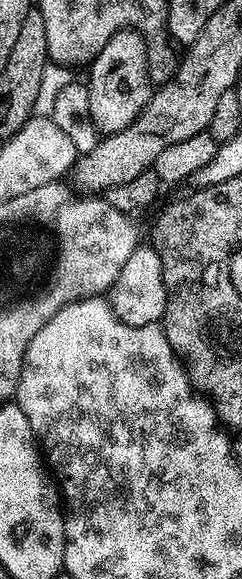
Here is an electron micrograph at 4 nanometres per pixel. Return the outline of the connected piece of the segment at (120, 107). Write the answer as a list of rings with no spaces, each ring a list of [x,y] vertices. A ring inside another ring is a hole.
[[[135,29],[118,31],[106,47],[102,47],[100,54],[92,58],[90,68],[92,74],[86,78],[86,84],[90,91],[90,113],[97,129],[107,135],[130,127],[154,92],[152,75],[148,72],[148,44],[143,32]]]

